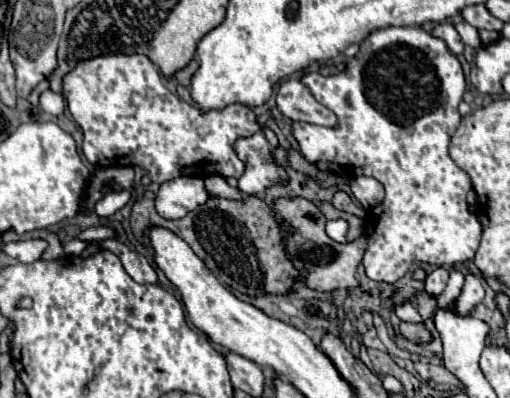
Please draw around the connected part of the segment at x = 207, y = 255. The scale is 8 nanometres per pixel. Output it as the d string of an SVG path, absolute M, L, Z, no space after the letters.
M147 191L139 201L133 203L131 209L131 229L135 237L149 247L147 227L159 225L171 229L175 235L183 237L197 257L219 277L221 283L237 289L245 295L279 295L281 293L281 273L283 273L283 289L291 289L295 285L297 273L287 253L283 251L283 225L279 225L271 217L271 209L267 203L257 197L247 197L243 201L227 201L219 197L211 197L203 207L187 213L183 219L165 221L155 211L155 193Z

